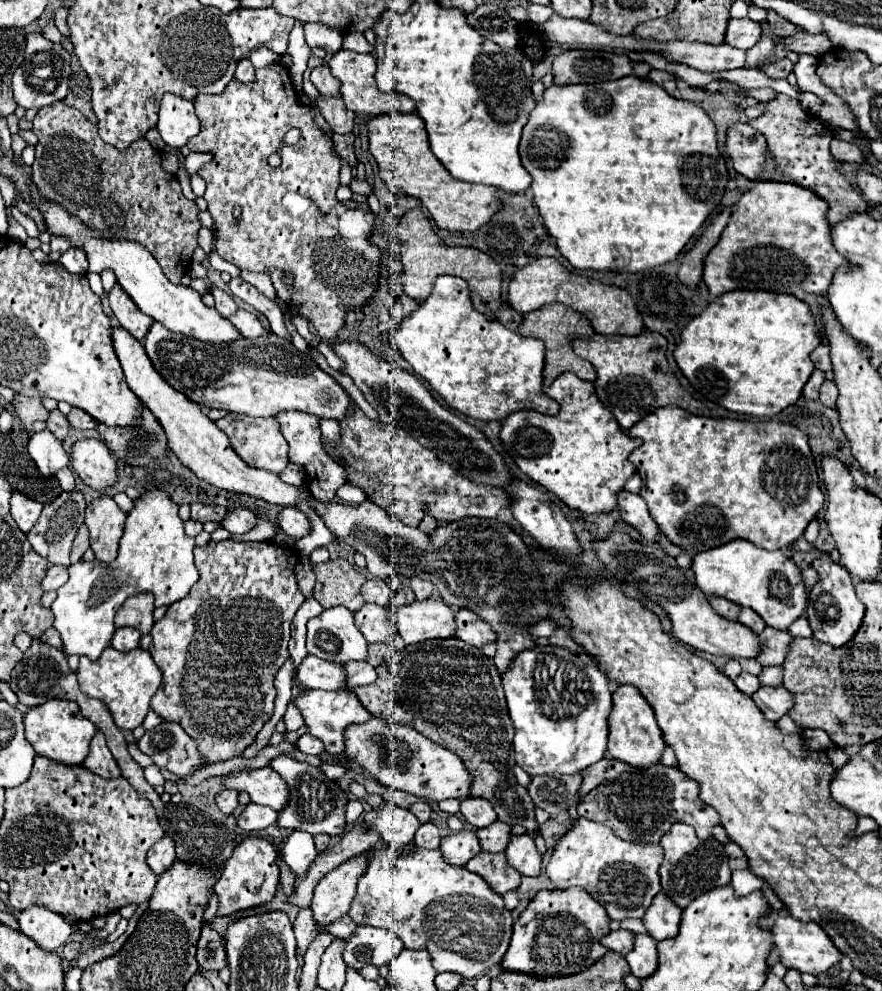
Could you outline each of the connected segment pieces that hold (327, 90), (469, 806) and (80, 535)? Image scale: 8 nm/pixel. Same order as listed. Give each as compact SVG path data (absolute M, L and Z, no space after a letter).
M319 65L311 71L311 83L319 89L321 95L339 95L339 81L331 75L327 65Z
M469 797L469 799L461 801L461 815L469 825L473 825L477 829L481 829L485 825L491 825L497 819L489 801L475 799L475 797Z
M85 525L79 527L77 531L77 537L75 537L75 543L73 543L73 551L71 551L71 563L77 563L81 561L83 553L89 549L89 531Z

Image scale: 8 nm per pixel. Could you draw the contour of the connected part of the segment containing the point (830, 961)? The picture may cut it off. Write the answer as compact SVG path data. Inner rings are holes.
M773 911L771 915L761 919L761 925L773 929L775 951L781 953L781 963L791 969L797 969L801 973L819 975L823 971L829 971L833 965L837 965L843 959L843 953L833 945L829 935L815 921L803 923L795 917L791 917L787 911Z

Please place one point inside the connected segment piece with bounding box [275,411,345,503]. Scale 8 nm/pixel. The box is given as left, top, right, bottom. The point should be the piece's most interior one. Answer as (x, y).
(302, 430)

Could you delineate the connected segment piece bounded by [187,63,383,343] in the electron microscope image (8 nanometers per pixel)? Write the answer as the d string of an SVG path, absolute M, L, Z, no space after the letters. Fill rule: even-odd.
M279 63L257 69L257 79L253 83L239 83L233 79L221 95L197 95L193 103L197 117L201 119L201 133L195 135L187 147L189 151L213 155L213 159L205 163L197 175L207 183L205 201L209 203L209 213L215 219L217 253L239 269L269 273L277 297L289 307L297 307L299 313L315 325L321 339L333 343L337 339L337 331L343 327L345 311L361 311L361 305L365 305L365 301L375 293L383 251L369 243L371 219L375 217L369 213L363 213L363 217L343 217L345 211L353 209L335 199L341 159L333 151L331 137L315 123L315 113L305 109L299 101L289 79L289 71ZM293 127L301 131L301 139L297 145L283 147L281 139ZM273 151L281 153L281 167L271 167L267 163L267 157ZM235 203L243 207L241 223L233 219ZM283 275L289 275L293 285L283 283Z

